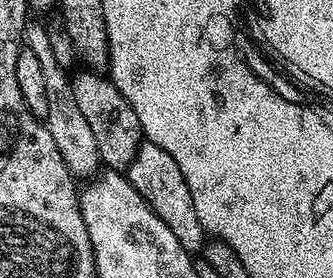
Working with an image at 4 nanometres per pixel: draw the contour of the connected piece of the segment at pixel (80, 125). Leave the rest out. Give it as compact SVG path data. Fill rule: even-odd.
M26 23L23 44L31 50L31 54L35 54L35 58L39 58L39 66L43 66L43 79L47 89L47 114L43 118L43 123L51 138L55 138L55 146L59 146L59 154L63 154L67 170L75 178L92 178L98 175L102 162L99 145L95 143L95 133L91 131L91 125L88 124L87 118L83 118L75 102L70 73L61 68L59 62L55 62L55 50L51 50L45 24Z

